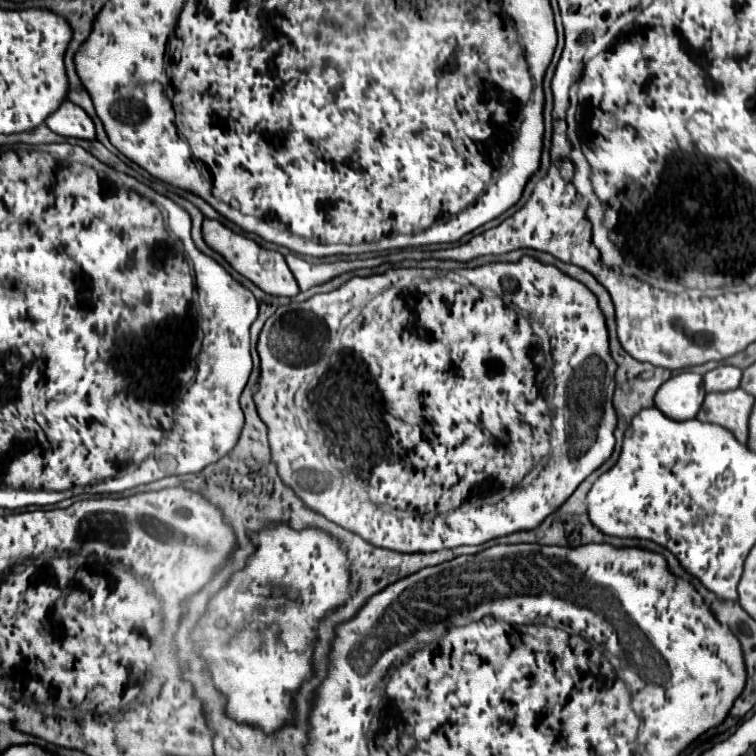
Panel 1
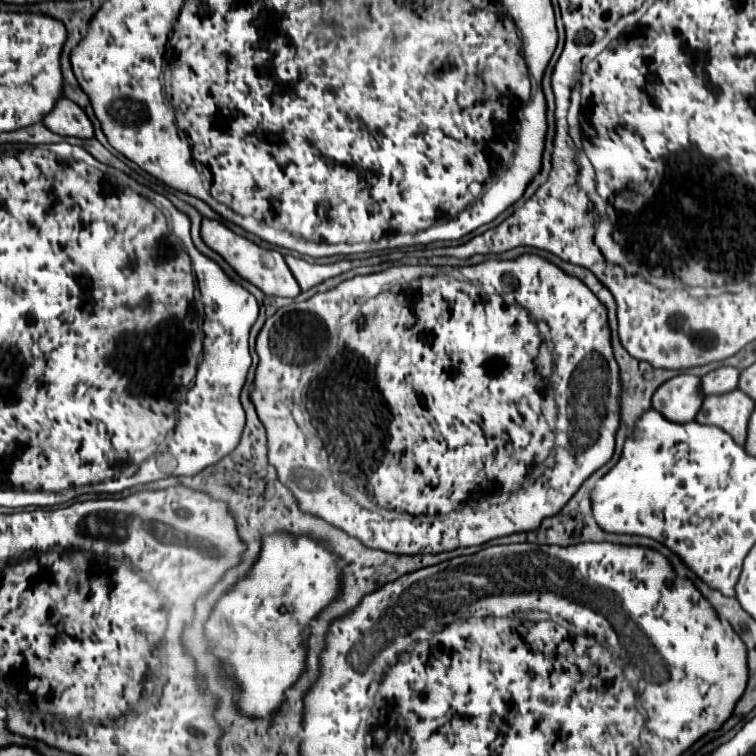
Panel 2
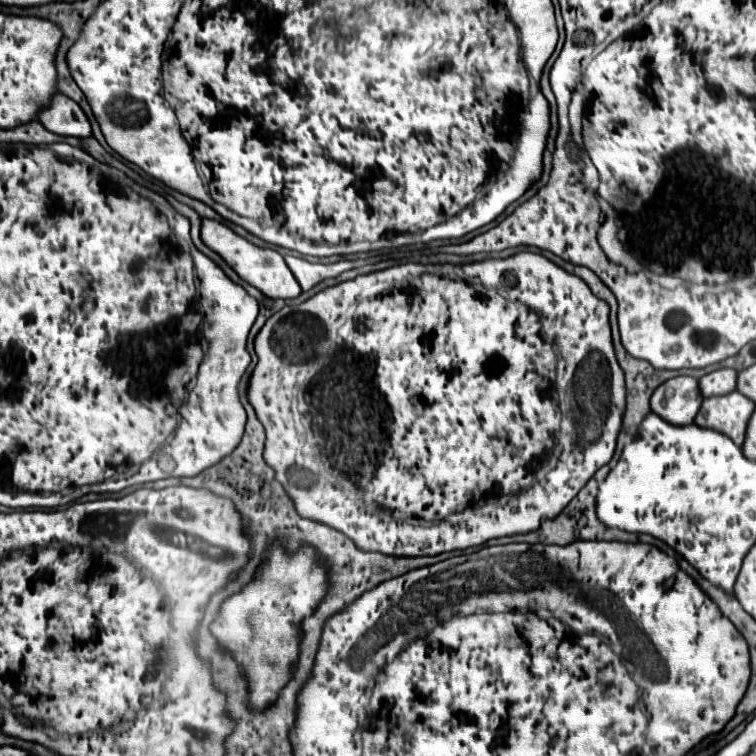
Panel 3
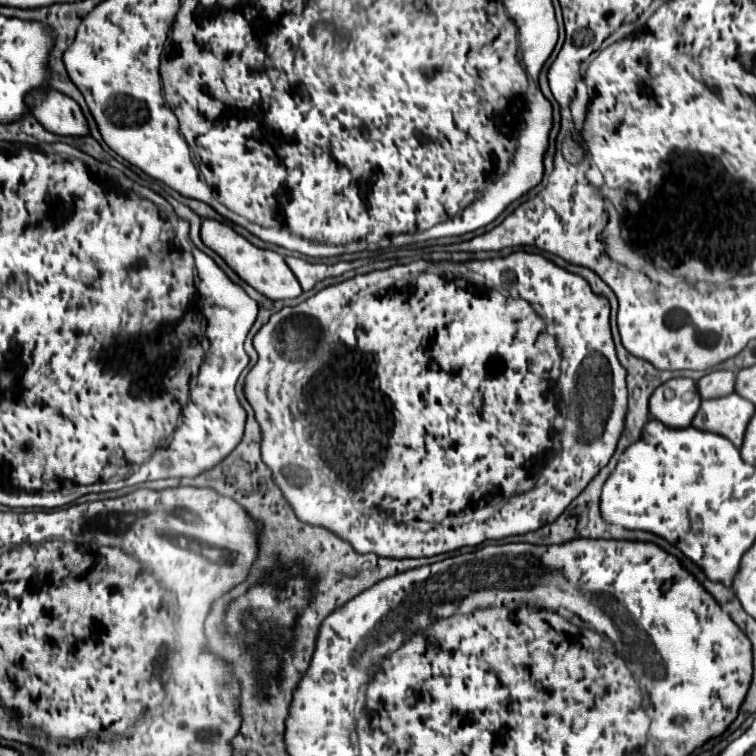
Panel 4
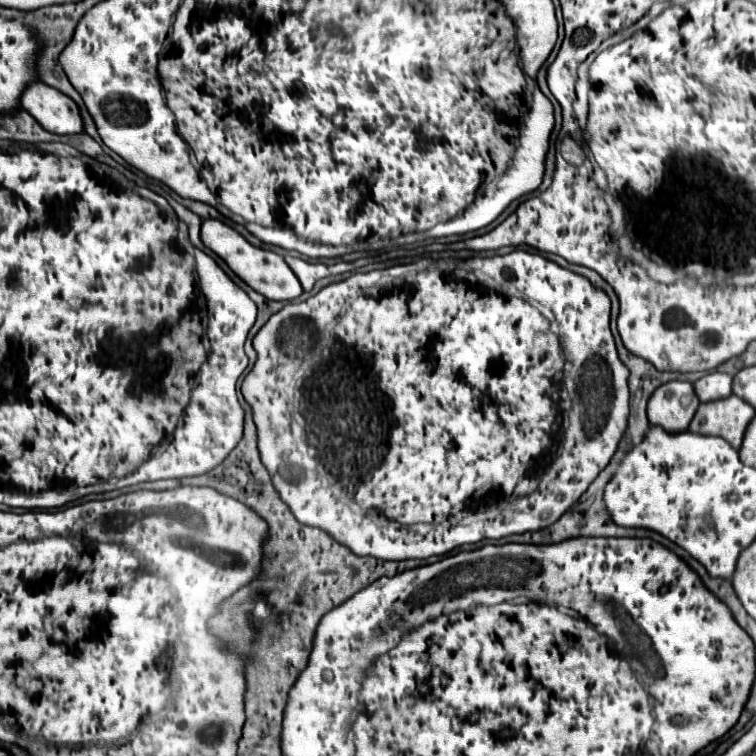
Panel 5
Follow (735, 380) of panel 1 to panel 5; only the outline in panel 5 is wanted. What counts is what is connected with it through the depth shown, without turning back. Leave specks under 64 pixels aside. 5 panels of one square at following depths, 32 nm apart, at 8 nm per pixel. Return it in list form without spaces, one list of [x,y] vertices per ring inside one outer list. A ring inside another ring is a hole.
[[[722,372],[706,374],[698,382],[694,382],[694,390],[700,402],[712,402],[712,400],[726,398],[732,394],[732,376],[722,374]]]

